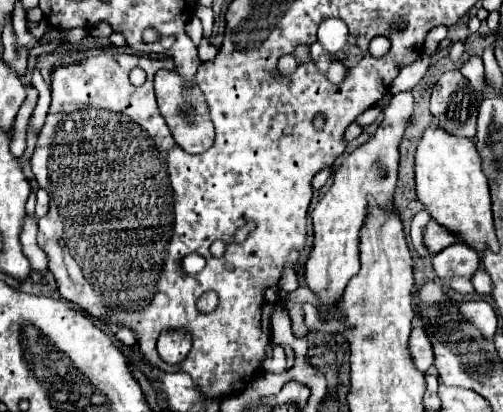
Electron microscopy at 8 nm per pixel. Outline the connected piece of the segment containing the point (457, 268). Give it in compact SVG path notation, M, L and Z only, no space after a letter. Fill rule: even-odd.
M454 243L440 253L436 253L432 259L432 265L436 275L454 291L462 295L472 295L474 287L470 283L470 275L474 269L480 267L480 255L466 243Z

